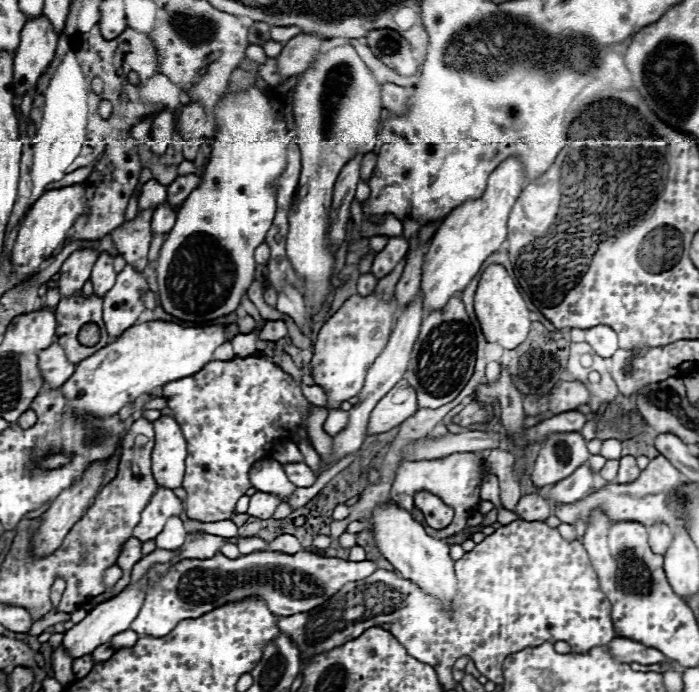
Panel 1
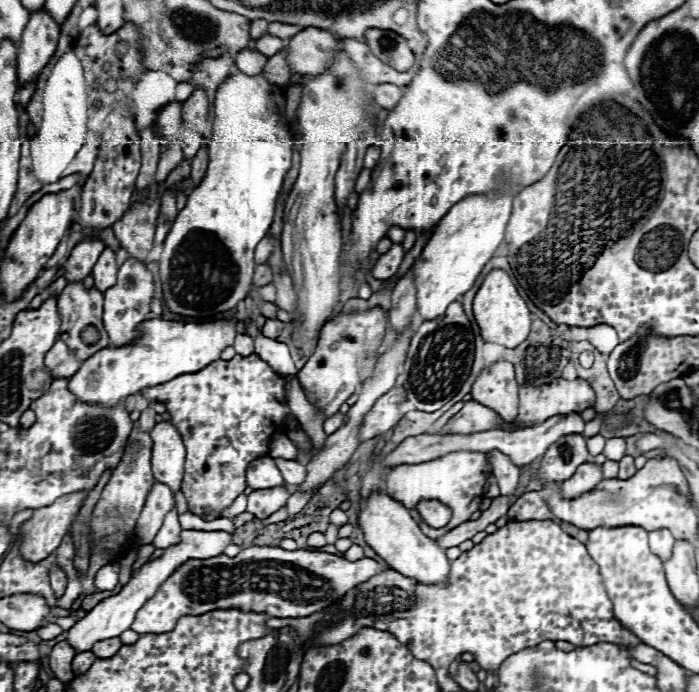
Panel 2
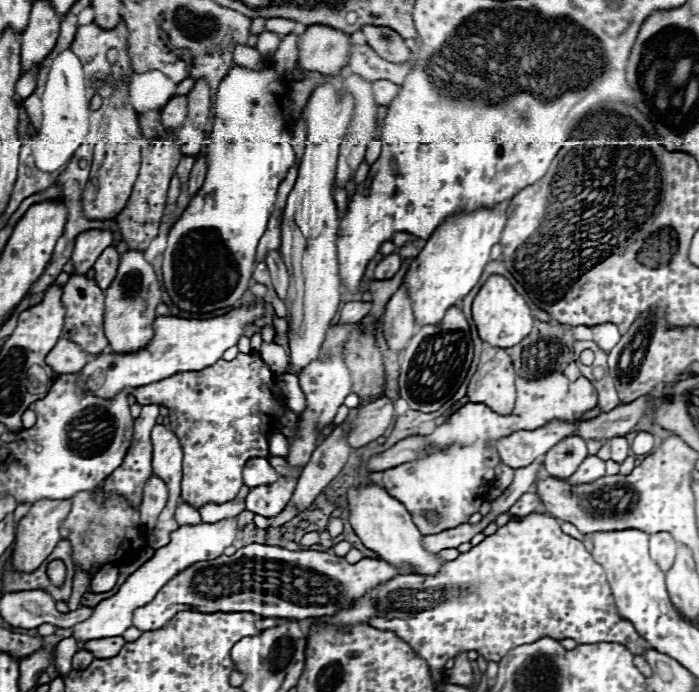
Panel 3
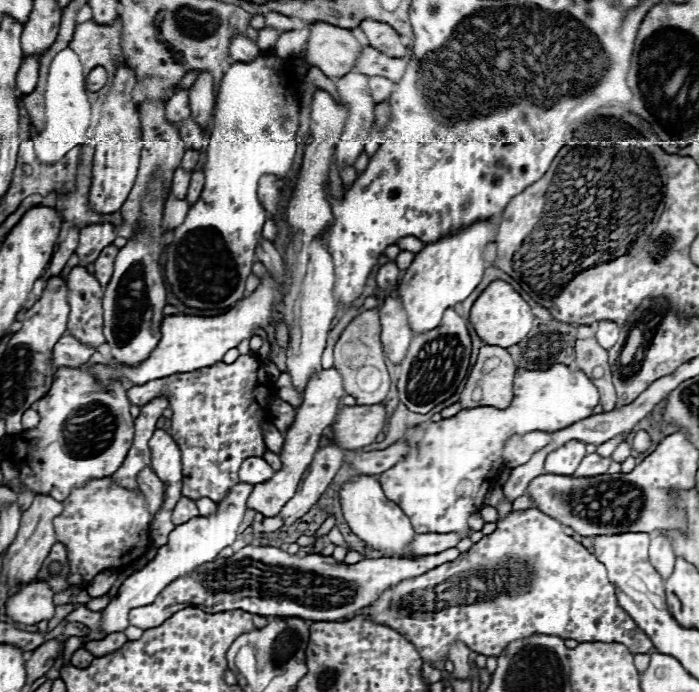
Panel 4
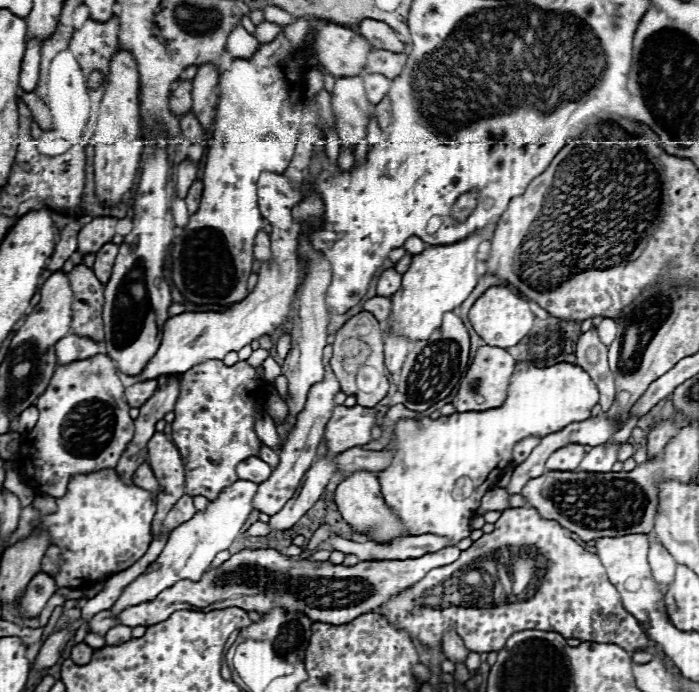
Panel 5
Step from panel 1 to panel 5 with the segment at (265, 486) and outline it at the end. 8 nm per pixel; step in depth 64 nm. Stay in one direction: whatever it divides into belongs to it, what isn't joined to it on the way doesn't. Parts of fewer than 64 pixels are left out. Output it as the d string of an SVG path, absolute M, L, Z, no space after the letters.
M254 456L254 458L248 458L246 462L240 462L236 472L238 472L240 480L250 480L250 482L260 484L260 482L268 480L268 476L272 474L272 468Z

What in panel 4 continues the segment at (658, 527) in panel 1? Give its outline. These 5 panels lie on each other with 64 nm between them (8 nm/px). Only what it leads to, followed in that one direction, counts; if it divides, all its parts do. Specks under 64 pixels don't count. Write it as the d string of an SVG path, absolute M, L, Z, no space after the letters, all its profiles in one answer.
M654 536L650 542L650 562L664 580L674 572L674 560L676 556L672 552L670 540L666 536Z

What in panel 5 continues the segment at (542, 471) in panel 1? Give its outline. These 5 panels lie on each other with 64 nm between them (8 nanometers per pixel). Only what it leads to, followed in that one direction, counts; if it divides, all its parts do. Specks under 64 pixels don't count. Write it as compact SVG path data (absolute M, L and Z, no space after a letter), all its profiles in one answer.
M564 446L562 450L556 450L548 462L546 462L546 470L562 470L562 472L572 472L578 468L580 460L584 458L586 450L584 446Z

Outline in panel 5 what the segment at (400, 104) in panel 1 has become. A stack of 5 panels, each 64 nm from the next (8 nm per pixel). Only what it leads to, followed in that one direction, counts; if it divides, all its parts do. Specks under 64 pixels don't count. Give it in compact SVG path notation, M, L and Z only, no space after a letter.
M364 74L364 88L366 88L366 98L370 104L378 104L390 90L392 80L382 76L382 74Z

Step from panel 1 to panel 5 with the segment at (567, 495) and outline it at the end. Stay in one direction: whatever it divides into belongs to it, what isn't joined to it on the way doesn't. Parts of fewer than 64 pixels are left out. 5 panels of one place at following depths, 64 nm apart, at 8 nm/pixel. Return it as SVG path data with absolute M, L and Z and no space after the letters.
M604 442L602 446L594 446L586 456L584 460L580 462L580 470L586 470L586 472L610 472L612 470L612 464L618 460L618 450L620 450L622 444L612 444L610 442Z

